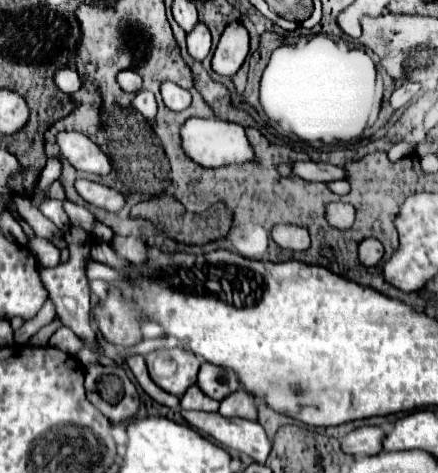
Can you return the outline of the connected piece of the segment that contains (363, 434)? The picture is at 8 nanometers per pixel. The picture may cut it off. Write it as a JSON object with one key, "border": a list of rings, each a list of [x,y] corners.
{"border":[[[359,427],[341,439],[341,451],[353,457],[377,455],[381,451],[383,431],[379,427]]]}

